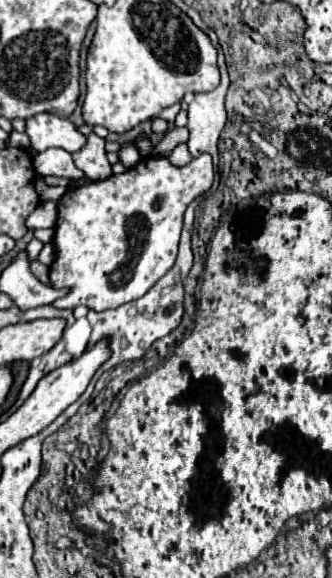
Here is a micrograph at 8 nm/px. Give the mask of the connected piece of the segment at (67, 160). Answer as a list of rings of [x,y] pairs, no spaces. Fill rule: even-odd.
[[[51,148],[51,150],[41,152],[33,160],[33,166],[43,176],[51,174],[51,176],[63,176],[63,178],[69,178],[69,180],[83,178],[83,172],[73,164],[71,154],[65,152],[65,150],[59,150],[59,148]]]

